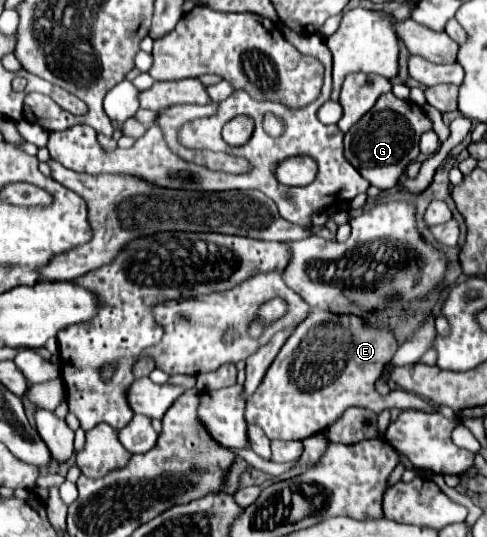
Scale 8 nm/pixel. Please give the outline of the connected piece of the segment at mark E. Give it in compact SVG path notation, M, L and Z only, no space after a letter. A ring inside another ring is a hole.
M314 311L308 315L296 331L282 345L276 355L262 387L246 401L248 425L258 425L268 439L306 439L316 433L324 433L336 423L348 407L364 407L374 413L384 409L422 409L434 411L424 399L406 393L390 391L382 399L374 383L380 377L380 369L394 355L396 343L392 335L368 329L356 315L334 315Z

